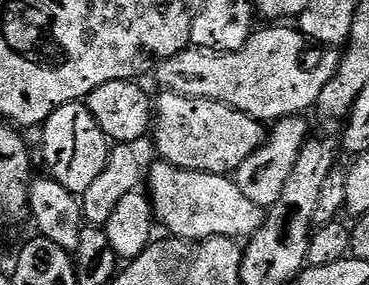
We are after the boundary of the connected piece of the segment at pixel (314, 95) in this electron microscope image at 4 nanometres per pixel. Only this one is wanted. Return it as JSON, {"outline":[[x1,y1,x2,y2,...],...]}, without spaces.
{"outline":[[285,26,258,27,243,47,234,52,213,52,210,48,190,46,179,54,167,58,156,65,157,80,162,89,177,92,180,96,194,96,204,100,223,102,243,114,262,122,276,122,285,116,300,116,308,113,316,105,323,86,331,82,341,61,341,52,333,46,318,46,305,39,296,27]]}

